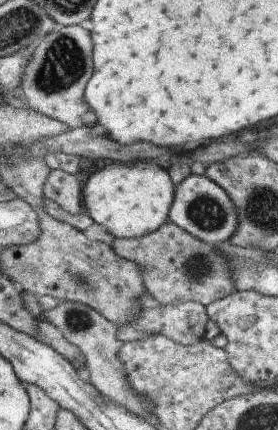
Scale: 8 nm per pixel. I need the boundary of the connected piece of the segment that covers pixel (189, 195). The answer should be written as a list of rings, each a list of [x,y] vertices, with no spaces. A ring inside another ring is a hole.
[[[191,173],[176,186],[176,202],[169,213],[169,221],[178,224],[199,240],[216,245],[229,241],[238,231],[239,213],[231,195],[217,181],[205,174]]]

